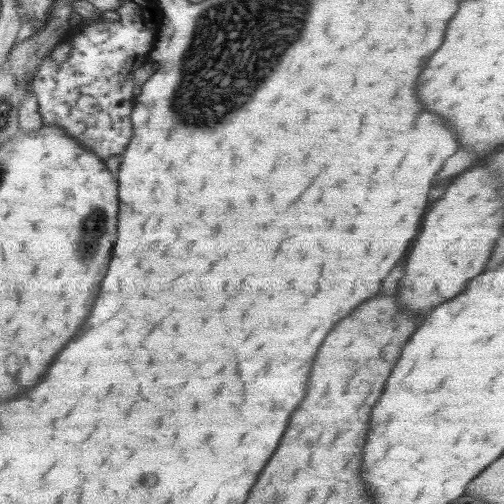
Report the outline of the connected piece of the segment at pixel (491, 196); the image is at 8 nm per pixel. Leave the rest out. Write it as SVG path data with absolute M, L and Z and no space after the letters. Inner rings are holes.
M480 164L472 168L470 172L458 176L446 190L446 194L432 204L430 212L424 218L422 230L406 258L406 270L404 276L400 278L398 286L398 304L402 310L408 310L412 316L424 318L428 316L436 306L452 300L458 296L467 286L468 280L478 276L482 272L482 266L486 266L492 246L498 238L502 226L502 198L496 192L496 180L492 177L492 172L488 174L486 166Z

